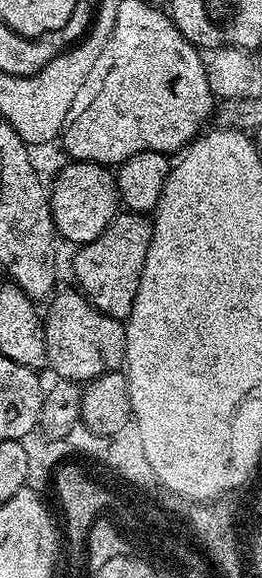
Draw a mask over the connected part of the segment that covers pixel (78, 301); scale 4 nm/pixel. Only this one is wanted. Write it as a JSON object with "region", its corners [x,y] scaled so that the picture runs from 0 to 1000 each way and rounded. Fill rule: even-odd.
{"region":[[[229,500],[191,517],[195,538],[172,543],[172,569],[179,573],[179,633],[198,640],[214,656],[237,647],[279,654],[328,652],[336,647],[370,647],[385,640],[412,640],[450,631],[469,607],[469,574],[439,562],[439,550],[378,550],[359,540],[359,526],[321,516],[298,500]]]}

